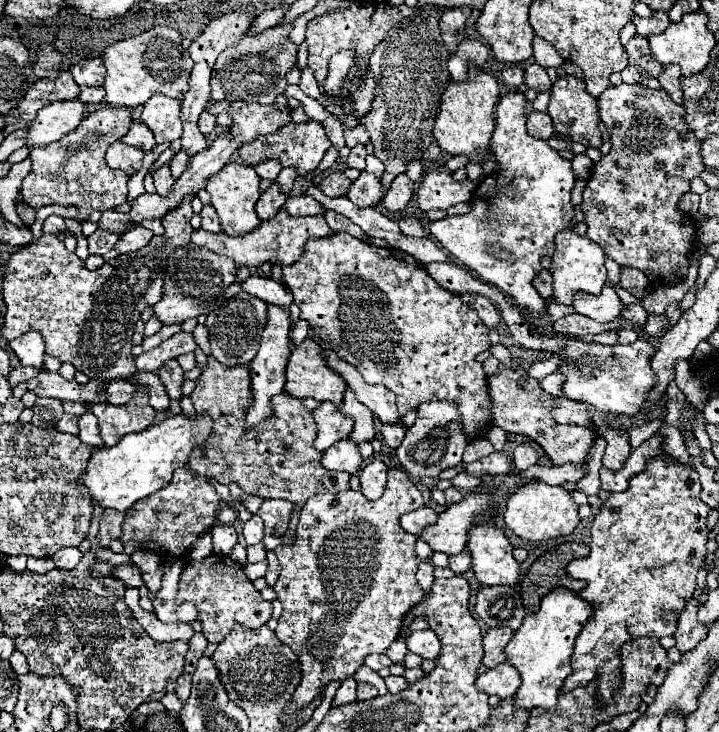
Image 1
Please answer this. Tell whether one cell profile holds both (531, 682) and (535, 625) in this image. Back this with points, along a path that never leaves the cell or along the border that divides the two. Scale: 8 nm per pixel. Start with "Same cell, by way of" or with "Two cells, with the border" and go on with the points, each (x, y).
Same cell, by way of (537, 654)

